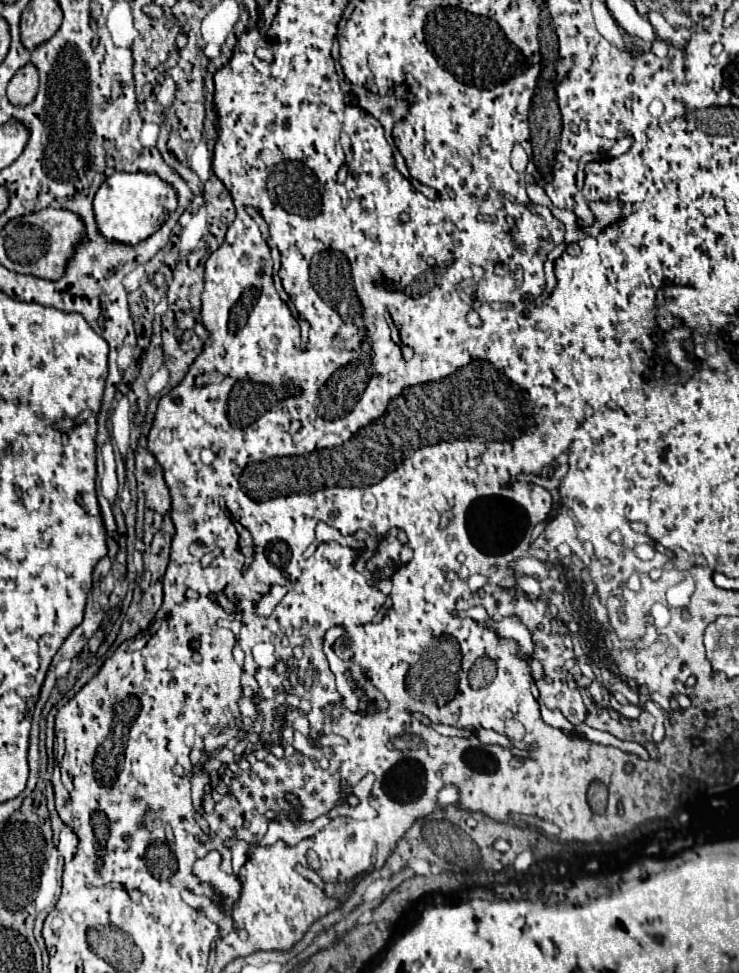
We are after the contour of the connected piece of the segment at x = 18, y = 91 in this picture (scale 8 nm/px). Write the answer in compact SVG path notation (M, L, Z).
M25 66L11 78L7 88L7 98L9 102L13 102L13 106L27 106L29 102L33 102L37 88L39 88L37 68Z

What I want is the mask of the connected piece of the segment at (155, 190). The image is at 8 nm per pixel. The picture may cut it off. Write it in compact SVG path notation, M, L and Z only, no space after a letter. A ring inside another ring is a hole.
M117 172L109 176L101 184L93 200L95 222L101 236L109 238L111 242L121 242L127 246L137 246L139 242L147 240L153 234L153 230L157 230L175 208L177 208L175 190L159 176L143 174L143 172L135 172L135 174Z

